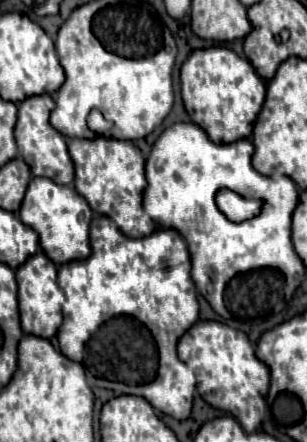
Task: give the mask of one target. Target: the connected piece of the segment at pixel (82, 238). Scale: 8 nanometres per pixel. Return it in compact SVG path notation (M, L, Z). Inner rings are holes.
M32 177L20 207L20 219L38 233L42 251L46 253L48 259L54 259L56 265L84 261L90 257L88 227L92 211L86 199L82 199L82 195L78 195L76 189L68 185L56 185L52 179L46 177Z

